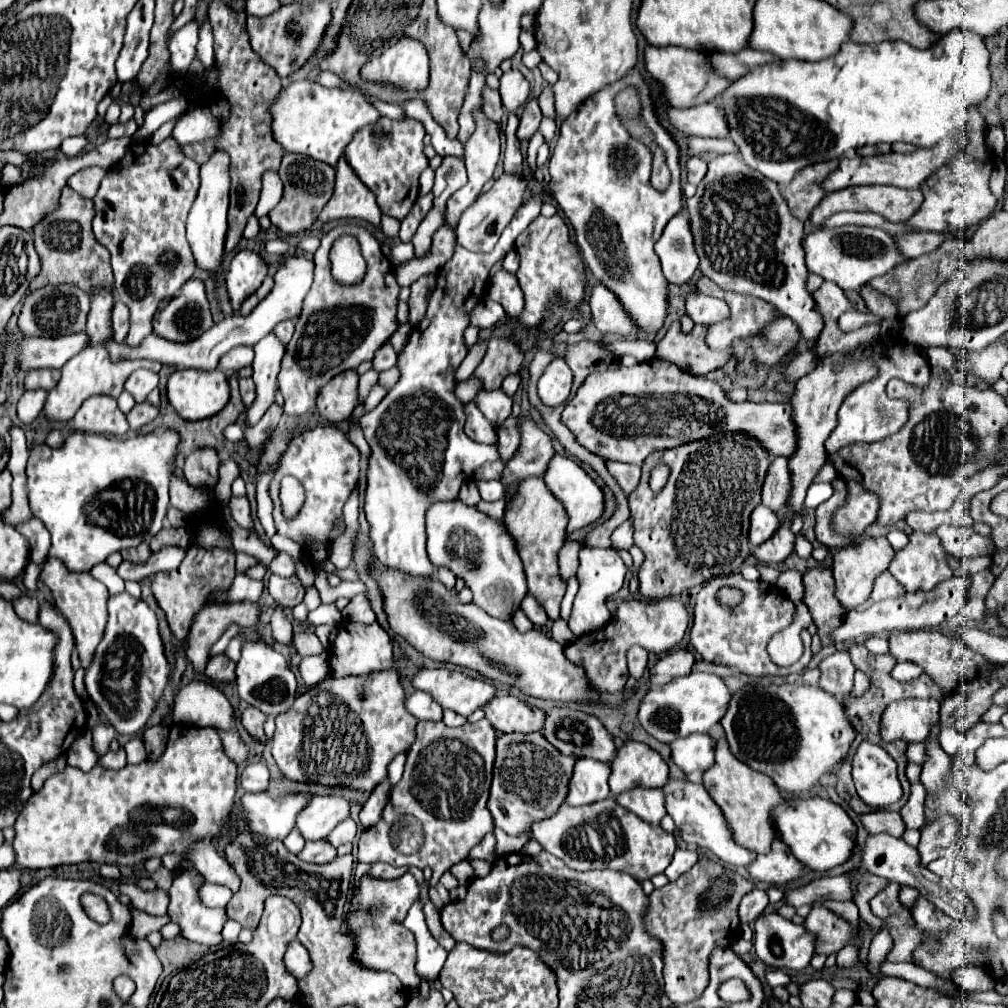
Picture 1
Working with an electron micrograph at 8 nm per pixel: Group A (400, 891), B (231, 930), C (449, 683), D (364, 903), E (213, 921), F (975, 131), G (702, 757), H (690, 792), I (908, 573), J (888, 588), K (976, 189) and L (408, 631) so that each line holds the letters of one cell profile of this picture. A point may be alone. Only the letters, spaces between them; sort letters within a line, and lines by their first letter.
A D
B
C
E
F K
G
H
I
J
L

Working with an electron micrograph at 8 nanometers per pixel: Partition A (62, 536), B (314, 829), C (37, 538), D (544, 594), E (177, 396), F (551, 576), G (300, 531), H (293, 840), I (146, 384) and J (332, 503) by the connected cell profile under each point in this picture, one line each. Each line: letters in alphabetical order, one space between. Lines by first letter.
A
B
C
D F
E
G J
H
I

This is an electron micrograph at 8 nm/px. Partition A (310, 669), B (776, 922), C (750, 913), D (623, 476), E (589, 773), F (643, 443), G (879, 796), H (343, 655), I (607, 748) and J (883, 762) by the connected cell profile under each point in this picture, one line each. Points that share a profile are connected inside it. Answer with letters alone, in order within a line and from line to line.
A
B
C
D
E
F
G J
H
I

